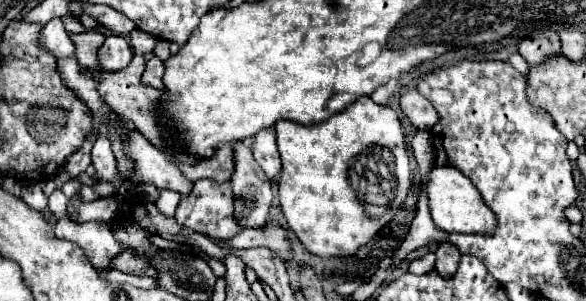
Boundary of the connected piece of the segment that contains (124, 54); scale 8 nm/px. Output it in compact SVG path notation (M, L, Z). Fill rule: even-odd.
M108 36L102 48L98 50L98 60L106 70L122 70L130 64L132 60L132 46L128 44L126 38L122 36Z

